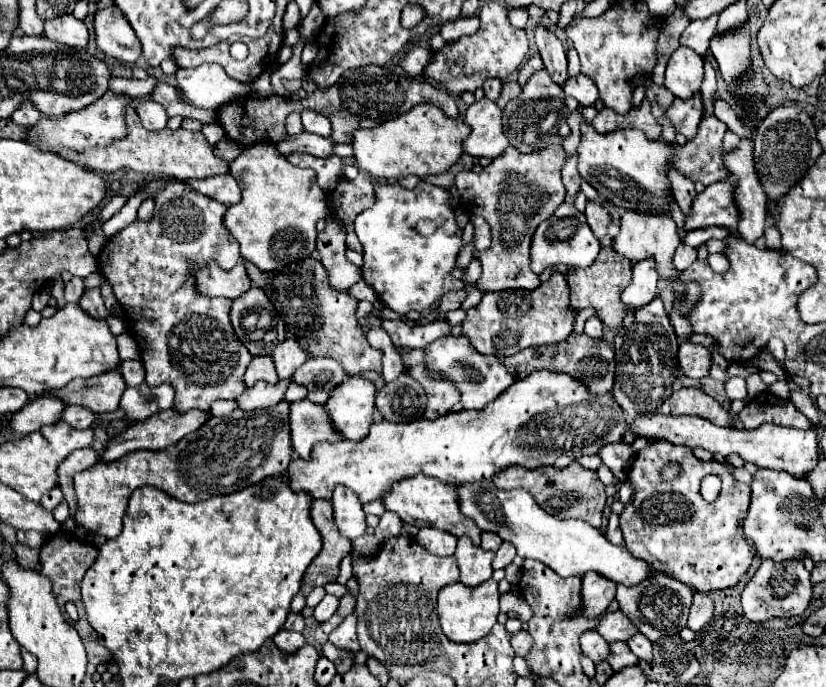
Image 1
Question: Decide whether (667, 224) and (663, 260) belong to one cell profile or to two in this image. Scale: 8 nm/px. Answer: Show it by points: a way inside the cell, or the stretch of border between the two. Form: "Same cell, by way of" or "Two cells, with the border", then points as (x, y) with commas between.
Same cell, by way of (665, 242)

